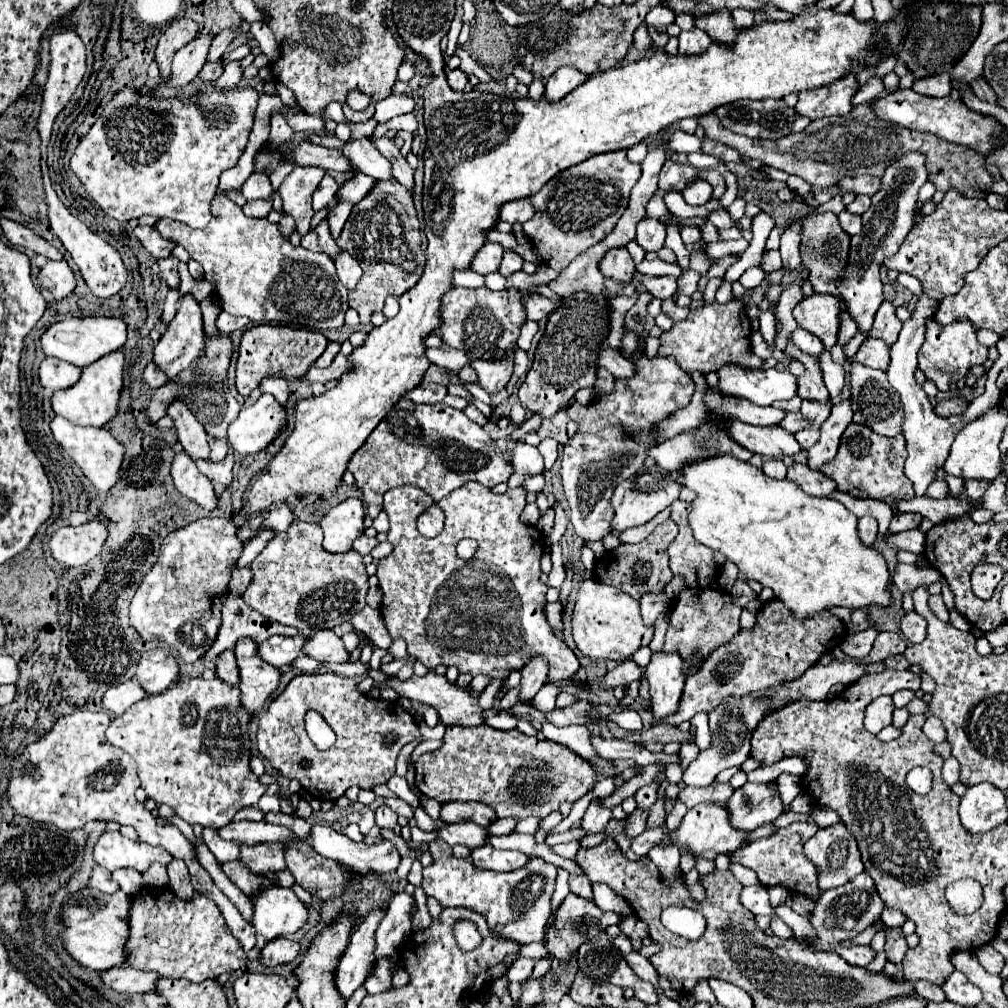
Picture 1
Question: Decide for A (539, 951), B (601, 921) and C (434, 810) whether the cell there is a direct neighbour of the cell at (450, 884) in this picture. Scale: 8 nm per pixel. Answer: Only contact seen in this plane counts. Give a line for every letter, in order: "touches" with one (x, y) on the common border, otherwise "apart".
A: touches (534, 942)
B: touches (545, 930)
C: apart

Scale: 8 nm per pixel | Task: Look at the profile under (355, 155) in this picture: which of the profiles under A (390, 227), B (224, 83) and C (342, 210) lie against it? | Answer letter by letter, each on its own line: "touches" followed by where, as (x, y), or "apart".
A: touches (384, 179)
B: apart
C: apart

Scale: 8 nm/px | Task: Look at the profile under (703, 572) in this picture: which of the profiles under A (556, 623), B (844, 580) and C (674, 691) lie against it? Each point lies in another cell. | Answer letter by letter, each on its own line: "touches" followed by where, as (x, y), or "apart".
A: apart
B: touches (697, 539)
C: touches (680, 657)

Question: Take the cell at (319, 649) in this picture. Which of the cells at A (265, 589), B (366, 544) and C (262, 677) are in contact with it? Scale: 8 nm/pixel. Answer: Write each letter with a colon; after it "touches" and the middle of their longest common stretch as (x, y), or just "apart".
A: touches (318, 630)
B: apart
C: apart

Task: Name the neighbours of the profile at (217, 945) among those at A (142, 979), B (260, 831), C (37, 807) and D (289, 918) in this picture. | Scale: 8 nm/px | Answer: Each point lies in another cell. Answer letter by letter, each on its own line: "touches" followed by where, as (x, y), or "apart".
A: touches (142, 970)
B: apart
C: touches (223, 918)
D: apart

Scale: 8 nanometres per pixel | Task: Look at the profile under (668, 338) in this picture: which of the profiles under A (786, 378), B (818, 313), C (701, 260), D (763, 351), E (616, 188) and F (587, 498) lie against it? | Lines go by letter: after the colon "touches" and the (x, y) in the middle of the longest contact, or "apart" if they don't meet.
A: touches (739, 364)
B: apart
C: apart
D: touches (758, 355)
E: apart
F: touches (675, 362)

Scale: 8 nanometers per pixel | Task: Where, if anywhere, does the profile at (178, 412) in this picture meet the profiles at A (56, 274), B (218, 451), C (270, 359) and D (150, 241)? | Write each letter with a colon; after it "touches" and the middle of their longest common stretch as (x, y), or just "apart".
A: apart
B: touches (208, 447)
C: apart
D: apart

